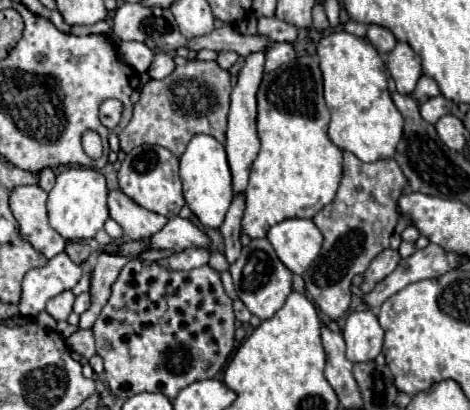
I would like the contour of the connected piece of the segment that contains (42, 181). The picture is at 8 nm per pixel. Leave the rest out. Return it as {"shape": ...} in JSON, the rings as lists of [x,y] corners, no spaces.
{"shape":[[[42,169],[38,173],[38,187],[42,187],[44,191],[50,191],[52,185],[54,185],[54,181],[56,181],[56,175],[54,175],[52,169]]]}

